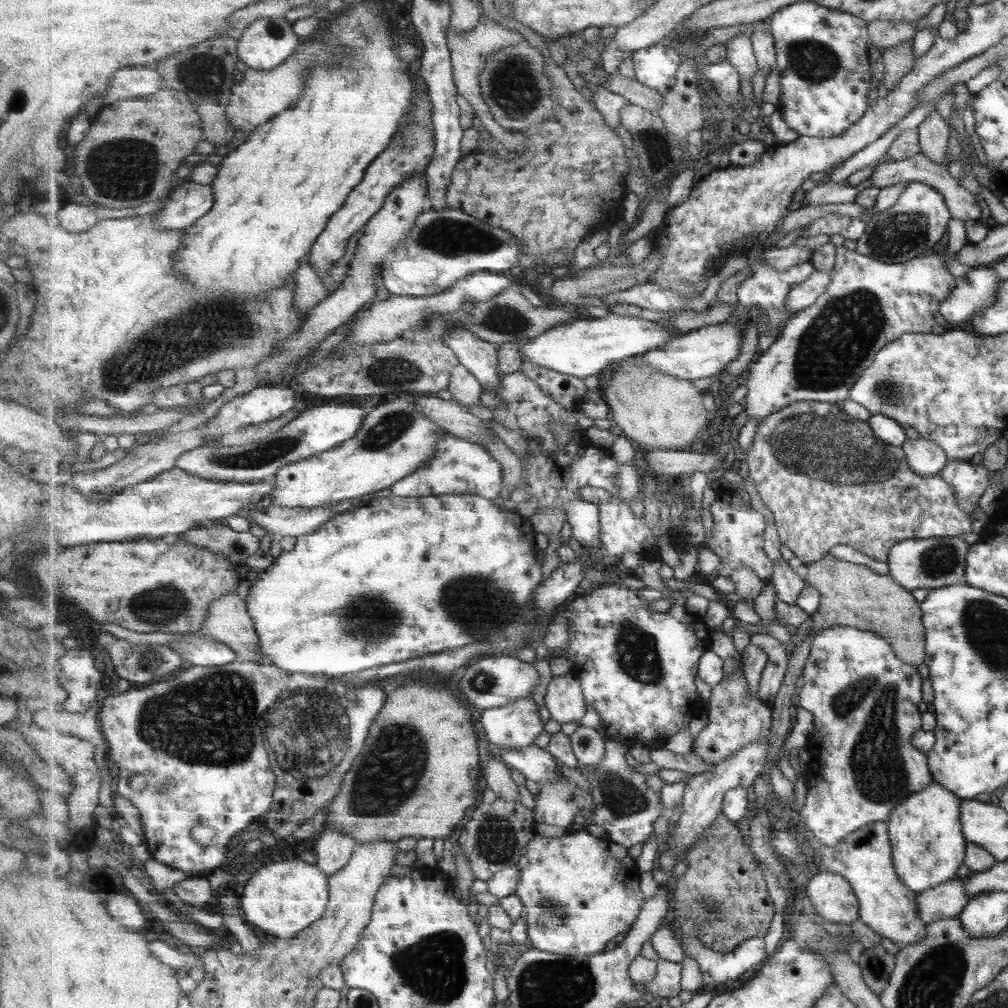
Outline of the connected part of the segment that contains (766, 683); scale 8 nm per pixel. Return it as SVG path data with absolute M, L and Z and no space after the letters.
M767 635L767 647L773 648L765 650L764 644L764 653L767 655L767 661L760 674L758 696L773 707L777 692L783 686L783 678L785 678L785 672L787 672L789 657L785 654L784 646L769 635Z

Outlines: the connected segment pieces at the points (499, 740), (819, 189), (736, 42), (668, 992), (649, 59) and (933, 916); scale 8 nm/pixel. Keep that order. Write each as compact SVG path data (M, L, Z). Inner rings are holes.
M532 695L485 709L480 722L487 739L501 750L529 746L545 730L539 707Z
M818 182L816 187L805 192L803 206L845 204L854 200L857 194L850 182Z
M739 35L729 42L727 49L728 61L735 66L741 79L747 79L751 82L760 70L752 38L747 35Z
M658 959L657 978L647 984L647 991L655 997L675 998L681 992L681 961Z
M661 43L633 54L635 76L640 84L663 94L675 88L683 59L674 46Z
M961 879L947 881L915 894L918 919L923 924L953 918L961 912L962 906L969 900Z

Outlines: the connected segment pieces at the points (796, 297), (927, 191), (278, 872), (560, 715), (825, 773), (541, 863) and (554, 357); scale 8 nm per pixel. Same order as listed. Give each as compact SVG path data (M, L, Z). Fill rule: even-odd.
M815 271L811 278L805 282L795 284L791 289L786 307L793 313L813 306L815 302L827 292L828 286L833 282L831 271Z
M907 183L893 206L883 213L867 214L863 234L856 240L854 251L879 262L902 263L923 254L933 254L938 240L945 234L949 212L939 191L927 183Z
M299 859L289 860L289 862L275 862L265 868L261 868L245 886L243 892L243 910L247 916L245 919L254 926L263 928L265 932L273 934L275 937L290 939L297 937L302 930L311 927L314 922L323 918L330 900L330 877L321 870L317 864L309 864Z
M574 673L553 677L547 687L544 700L553 720L556 720L560 724L565 724L565 722L575 722L580 725L581 720L583 720L585 714L587 714L588 704L582 689L582 682Z
M835 626L826 630L819 630L819 636L814 639L812 651L805 662L801 675L804 679L804 685L798 691L798 703L814 714L815 734L813 734L811 744L807 748L811 752L811 759L803 776L807 780L808 795L805 804L800 809L800 814L803 818L803 824L809 827L824 845L837 846L844 842L854 830L861 829L862 826L875 821L886 821L895 806L902 804L908 796L927 788L933 780L926 754L917 750L912 742L912 737L919 730L917 704L921 702L921 690L919 690L921 680L917 676L916 666L907 665L902 659L899 659L885 639L881 639L874 633L857 630L851 626Z
M583 828L555 838L536 834L523 849L516 867L520 870L516 894L526 910L528 943L545 952L587 956L603 953L607 942L619 940L632 930L646 901L640 881L643 872L628 848L610 838L601 840Z
M610 313L598 319L586 317L560 324L523 343L518 352L525 361L586 380L590 376L599 375L615 363L621 363L652 348L659 348L677 335L679 334L670 330L668 325Z

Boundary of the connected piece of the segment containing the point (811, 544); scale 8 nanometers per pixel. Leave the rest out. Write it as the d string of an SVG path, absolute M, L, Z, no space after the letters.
M815 401L795 402L795 404L786 406L783 410L768 416L757 426L755 439L747 450L748 474L754 480L754 490L758 491L765 507L775 515L781 543L791 550L803 564L823 560L829 551L838 544L851 546L857 552L877 560L877 562L887 562L889 552L897 542L911 540L911 538L923 540L923 538L963 537L963 535L972 532L970 518L957 507L955 492L947 485L945 479L939 478L938 474L926 477L917 474L907 464L901 447L891 446L889 443L883 442L883 439L880 439L878 435L873 436L873 433L870 428L867 428L866 421L849 416L841 409L840 404Z

